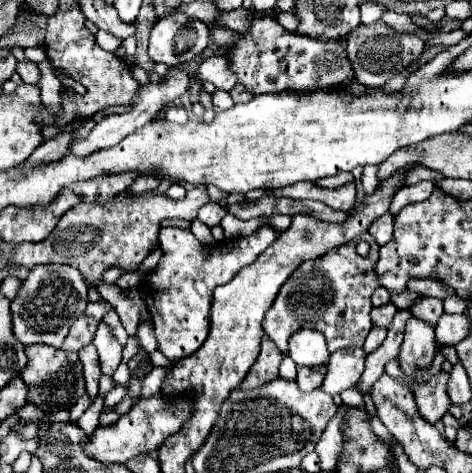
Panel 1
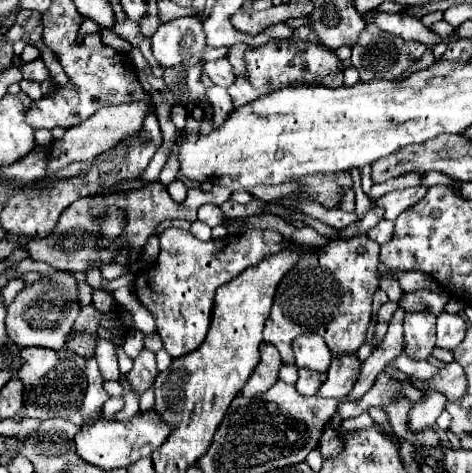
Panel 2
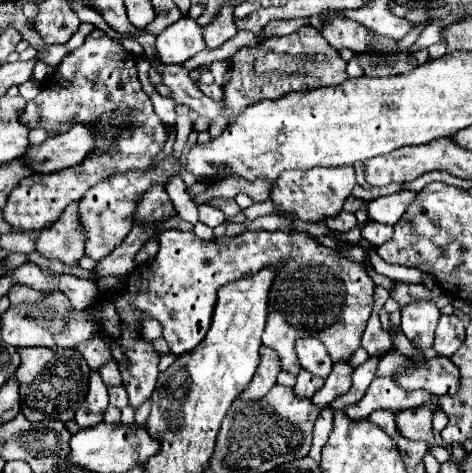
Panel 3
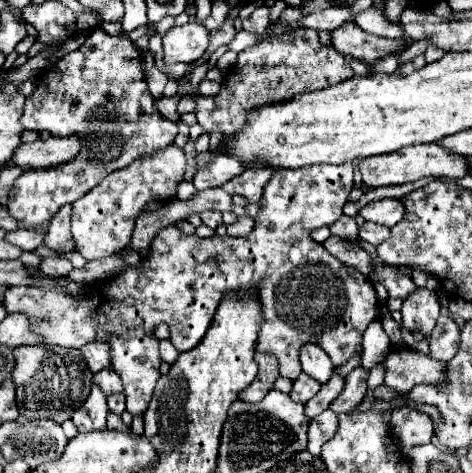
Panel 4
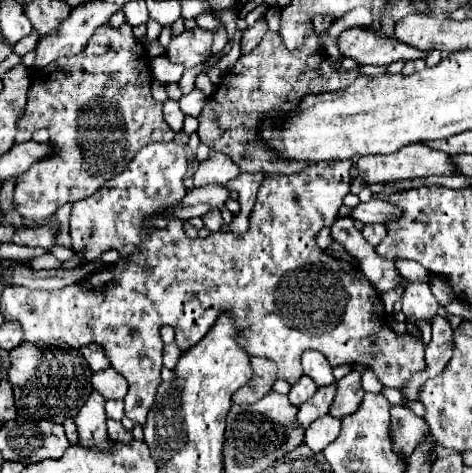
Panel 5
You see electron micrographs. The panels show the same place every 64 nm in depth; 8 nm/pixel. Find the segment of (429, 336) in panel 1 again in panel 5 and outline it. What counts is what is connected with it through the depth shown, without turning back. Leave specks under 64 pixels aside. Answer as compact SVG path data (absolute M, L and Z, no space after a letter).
M408 282L408 288L402 296L402 312L406 314L406 322L414 322L420 318L432 320L438 314L440 304L436 302L430 286L424 282Z

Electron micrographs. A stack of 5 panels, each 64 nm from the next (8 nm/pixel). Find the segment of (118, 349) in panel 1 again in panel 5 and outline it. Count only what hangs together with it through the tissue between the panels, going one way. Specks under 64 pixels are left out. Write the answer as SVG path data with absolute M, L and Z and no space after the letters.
M106 368L92 376L92 386L96 392L100 392L106 400L124 400L128 392L128 382L124 376L120 376L116 370Z

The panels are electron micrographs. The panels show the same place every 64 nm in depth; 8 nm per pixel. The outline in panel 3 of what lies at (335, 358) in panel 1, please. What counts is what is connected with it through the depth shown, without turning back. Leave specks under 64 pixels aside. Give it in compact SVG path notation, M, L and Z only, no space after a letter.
M348 362L334 364L330 376L326 378L326 384L312 396L312 402L316 404L316 408L326 408L334 398L348 392L350 382L352 382L352 368L348 366Z

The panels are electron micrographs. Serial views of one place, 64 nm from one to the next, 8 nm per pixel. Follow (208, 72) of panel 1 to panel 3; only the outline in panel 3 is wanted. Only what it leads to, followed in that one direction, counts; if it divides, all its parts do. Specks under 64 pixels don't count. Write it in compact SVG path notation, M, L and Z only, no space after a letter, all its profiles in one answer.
M214 62L214 64L210 66L210 70L212 70L212 74L214 74L216 82L218 82L220 86L224 86L224 84L226 84L226 80L228 80L228 72L230 72L228 64L224 64L224 62Z

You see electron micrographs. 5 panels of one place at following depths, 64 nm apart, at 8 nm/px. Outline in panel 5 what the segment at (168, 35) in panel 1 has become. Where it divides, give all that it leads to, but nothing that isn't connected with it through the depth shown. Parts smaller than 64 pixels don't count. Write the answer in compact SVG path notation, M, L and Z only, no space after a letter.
M194 28L184 30L178 38L172 38L168 46L168 58L184 68L194 68L212 56L212 32Z

